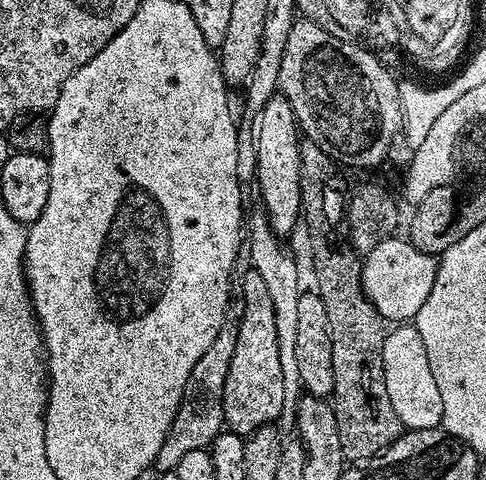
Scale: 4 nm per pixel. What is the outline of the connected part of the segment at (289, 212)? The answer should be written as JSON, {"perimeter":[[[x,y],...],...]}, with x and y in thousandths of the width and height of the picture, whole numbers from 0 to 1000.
{"perimeter":[[[568,198],[551,206],[529,235],[533,271],[525,283],[529,306],[529,348],[525,367],[529,388],[541,400],[537,433],[549,446],[553,465],[572,494],[588,496],[591,485],[607,477],[607,467],[617,467],[623,440],[623,408],[619,406],[619,271],[615,248],[609,244],[595,206]]]}

